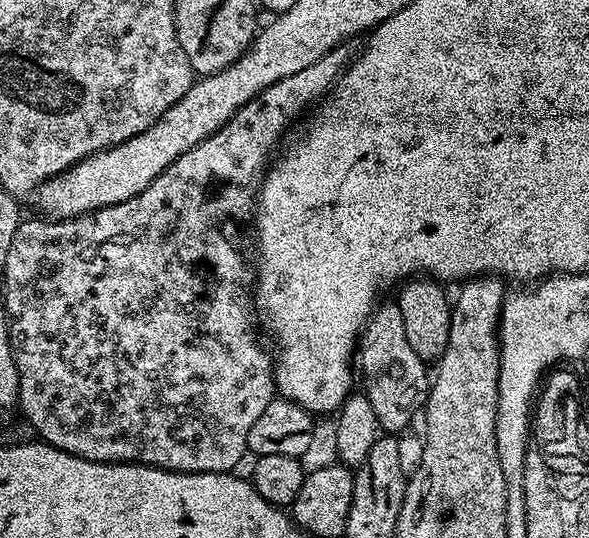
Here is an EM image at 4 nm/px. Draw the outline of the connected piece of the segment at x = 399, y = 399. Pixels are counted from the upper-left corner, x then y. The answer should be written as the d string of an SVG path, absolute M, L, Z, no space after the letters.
M383 300L371 313L360 338L360 381L363 381L366 397L372 403L372 411L376 411L378 428L386 435L402 435L402 432L414 421L414 416L423 412L426 399L430 395L431 374L428 372L427 362L412 351L408 344L408 334L404 331L404 319L400 319L400 307L393 300Z

